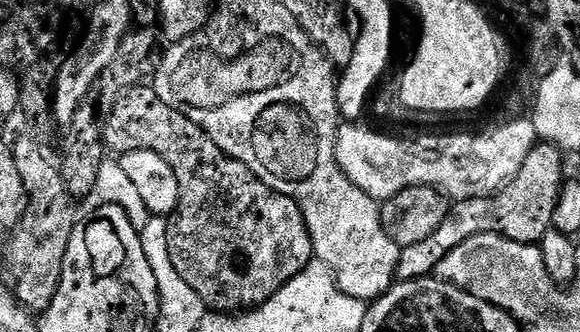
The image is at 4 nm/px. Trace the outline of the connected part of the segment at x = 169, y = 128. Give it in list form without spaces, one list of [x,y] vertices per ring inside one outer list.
[[[137,87],[129,89],[127,93],[117,97],[114,104],[109,108],[113,109],[109,113],[106,113],[102,121],[105,146],[111,152],[113,149],[113,154],[116,155],[129,153],[130,151],[154,151],[158,155],[162,155],[166,159],[166,163],[170,163],[170,167],[178,179],[178,195],[180,196],[176,200],[174,212],[168,217],[168,250],[170,251],[170,263],[174,263],[174,271],[178,271],[178,275],[182,275],[182,279],[186,279],[186,283],[190,283],[190,287],[194,287],[194,291],[198,291],[202,303],[209,310],[235,315],[249,309],[255,309],[257,305],[266,303],[279,289],[286,287],[286,283],[290,283],[290,279],[294,279],[294,275],[298,275],[314,260],[312,236],[306,227],[306,219],[302,215],[298,203],[294,203],[294,199],[290,199],[286,195],[275,193],[273,189],[266,187],[262,183],[262,179],[255,177],[242,162],[233,161],[232,158],[227,157],[212,142],[210,135],[206,135],[202,131],[200,125],[195,125],[193,121],[186,119],[186,115],[182,115],[178,111],[166,107],[166,103],[162,103],[162,99],[158,99],[155,88],[144,88]]]

